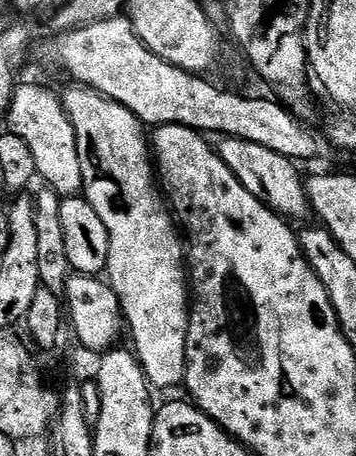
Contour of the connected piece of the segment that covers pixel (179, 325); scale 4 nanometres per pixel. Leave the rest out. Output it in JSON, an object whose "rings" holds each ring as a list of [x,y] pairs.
{"rings":[[[78,83],[72,84],[70,87],[72,89],[67,89],[64,93],[61,93],[61,100],[65,111],[69,115],[69,119],[73,123],[73,131],[77,135],[77,155],[81,159],[81,179],[83,180],[82,196],[86,197],[89,204],[93,207],[93,211],[97,211],[97,215],[101,215],[101,223],[105,223],[105,231],[109,231],[111,250],[109,251],[109,259],[107,260],[107,268],[105,270],[106,280],[109,282],[111,290],[119,297],[119,302],[123,305],[123,316],[126,328],[129,330],[129,337],[131,333],[132,339],[135,340],[133,352],[138,357],[139,362],[141,362],[147,380],[152,385],[152,388],[159,390],[171,389],[178,384],[180,386],[186,380],[187,336],[189,335],[189,323],[191,322],[189,273],[185,268],[185,245],[181,240],[180,230],[177,228],[176,222],[173,220],[172,214],[169,212],[168,206],[161,196],[160,186],[157,184],[157,173],[153,168],[153,157],[149,152],[148,134],[147,137],[143,134],[145,126],[142,121],[137,119],[137,115],[133,115],[133,111],[121,107],[121,103],[117,103],[113,99],[101,95],[96,89],[88,89]]]}

